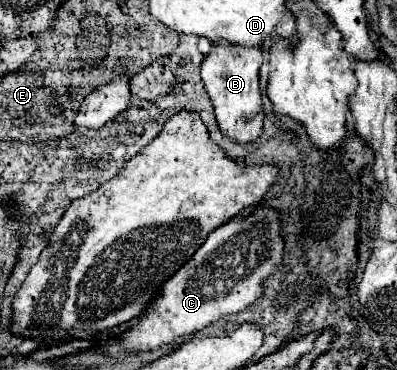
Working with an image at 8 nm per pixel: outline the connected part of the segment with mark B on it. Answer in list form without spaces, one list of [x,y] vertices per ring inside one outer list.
[[[212,44],[210,56],[202,62],[202,84],[212,100],[218,128],[224,136],[238,144],[252,144],[262,134],[262,96],[258,88],[258,70],[264,52],[260,48],[240,48],[230,44]]]

